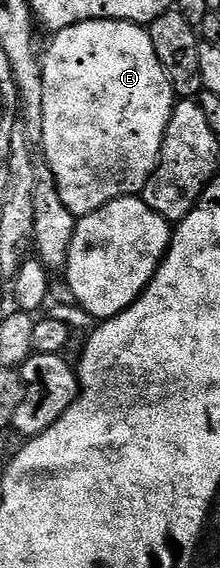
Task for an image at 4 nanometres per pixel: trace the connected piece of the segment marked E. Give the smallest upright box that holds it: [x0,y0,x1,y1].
[42,19,177,220]

